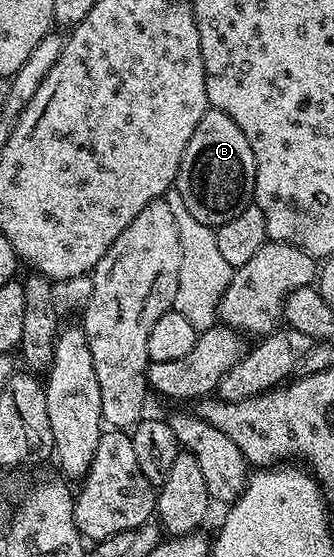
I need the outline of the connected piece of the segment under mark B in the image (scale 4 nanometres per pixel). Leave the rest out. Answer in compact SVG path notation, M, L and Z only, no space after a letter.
M207 109L200 124L196 124L196 132L192 132L192 140L188 140L188 148L184 148L178 175L174 177L174 186L180 192L180 200L184 200L184 208L188 208L200 224L223 226L253 203L255 180L252 148L248 148L248 140L236 120L219 110Z

